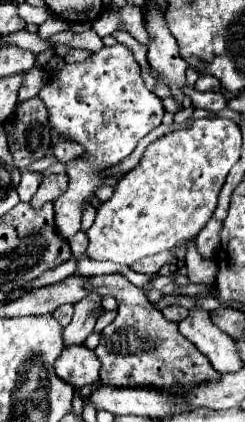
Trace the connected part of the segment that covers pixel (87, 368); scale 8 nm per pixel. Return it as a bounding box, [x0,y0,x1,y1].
[56,346,100,388]

